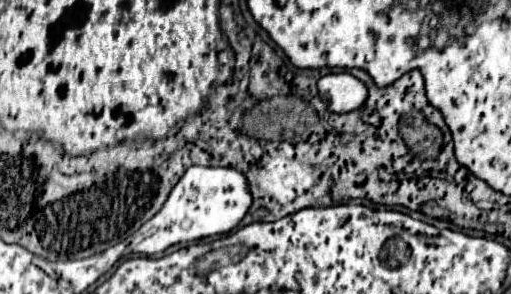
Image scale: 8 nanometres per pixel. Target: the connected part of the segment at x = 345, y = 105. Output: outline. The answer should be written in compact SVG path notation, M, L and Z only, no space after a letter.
M347 72L327 74L319 78L317 88L319 88L319 96L327 102L329 110L337 114L357 110L367 100L365 84Z

